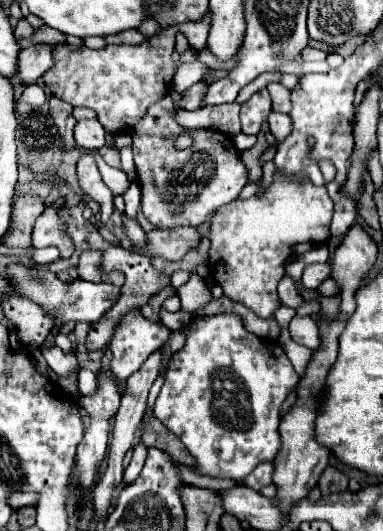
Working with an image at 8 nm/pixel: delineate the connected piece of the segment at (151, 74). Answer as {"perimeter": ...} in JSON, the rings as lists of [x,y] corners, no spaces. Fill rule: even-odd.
{"perimeter":[[[164,27],[158,35],[148,37],[138,45],[112,45],[102,49],[90,49],[86,45],[72,47],[68,43],[52,45],[54,67],[44,75],[44,83],[50,93],[72,107],[90,107],[96,111],[98,121],[108,133],[130,131],[140,117],[148,111],[148,105],[160,101],[172,85],[176,67],[172,61],[174,51],[174,27]]]}

